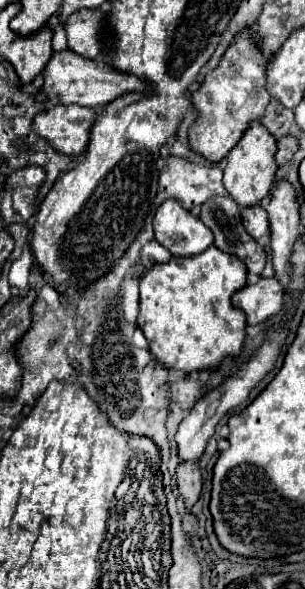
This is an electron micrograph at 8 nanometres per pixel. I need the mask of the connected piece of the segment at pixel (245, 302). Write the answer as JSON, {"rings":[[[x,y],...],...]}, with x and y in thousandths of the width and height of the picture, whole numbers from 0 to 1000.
{"rings":[[[856,470],[836,484],[803,484],[777,497],[764,497],[764,518],[803,528],[810,555],[843,555],[875,538],[921,528],[928,487],[902,470]]]}

